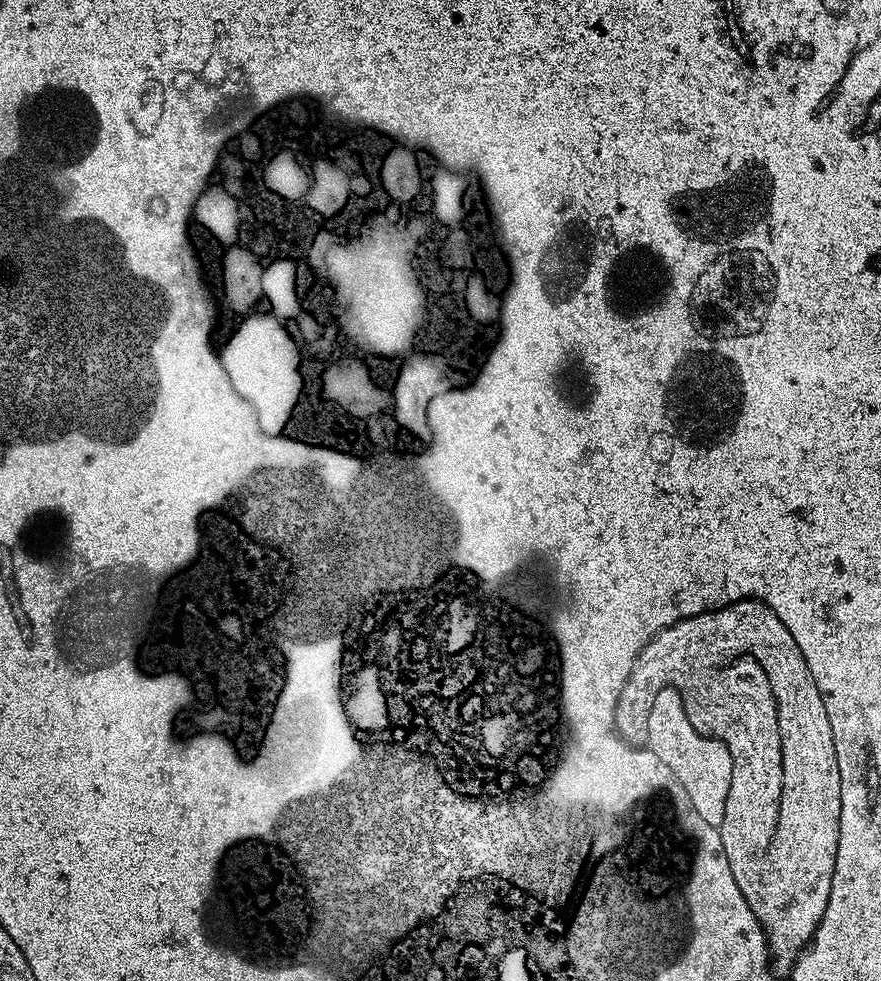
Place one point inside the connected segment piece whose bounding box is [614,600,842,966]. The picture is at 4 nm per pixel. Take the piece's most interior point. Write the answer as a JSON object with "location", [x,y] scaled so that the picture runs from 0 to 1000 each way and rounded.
{"location":[902,900]}

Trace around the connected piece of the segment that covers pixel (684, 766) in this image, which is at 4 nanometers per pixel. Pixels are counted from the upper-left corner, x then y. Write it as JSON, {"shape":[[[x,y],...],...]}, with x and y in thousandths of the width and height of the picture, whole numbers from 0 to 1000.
{"shape":[[[763,752],[758,760],[749,760],[749,770],[743,773],[755,783],[758,782],[762,794],[770,800],[773,808],[781,812],[781,821],[790,827],[790,835],[796,841],[805,840],[808,846],[816,845],[824,830],[824,813],[831,792],[831,774],[826,761],[821,758],[813,762],[812,756],[801,756],[799,765],[790,767],[788,758],[776,752]]]}

